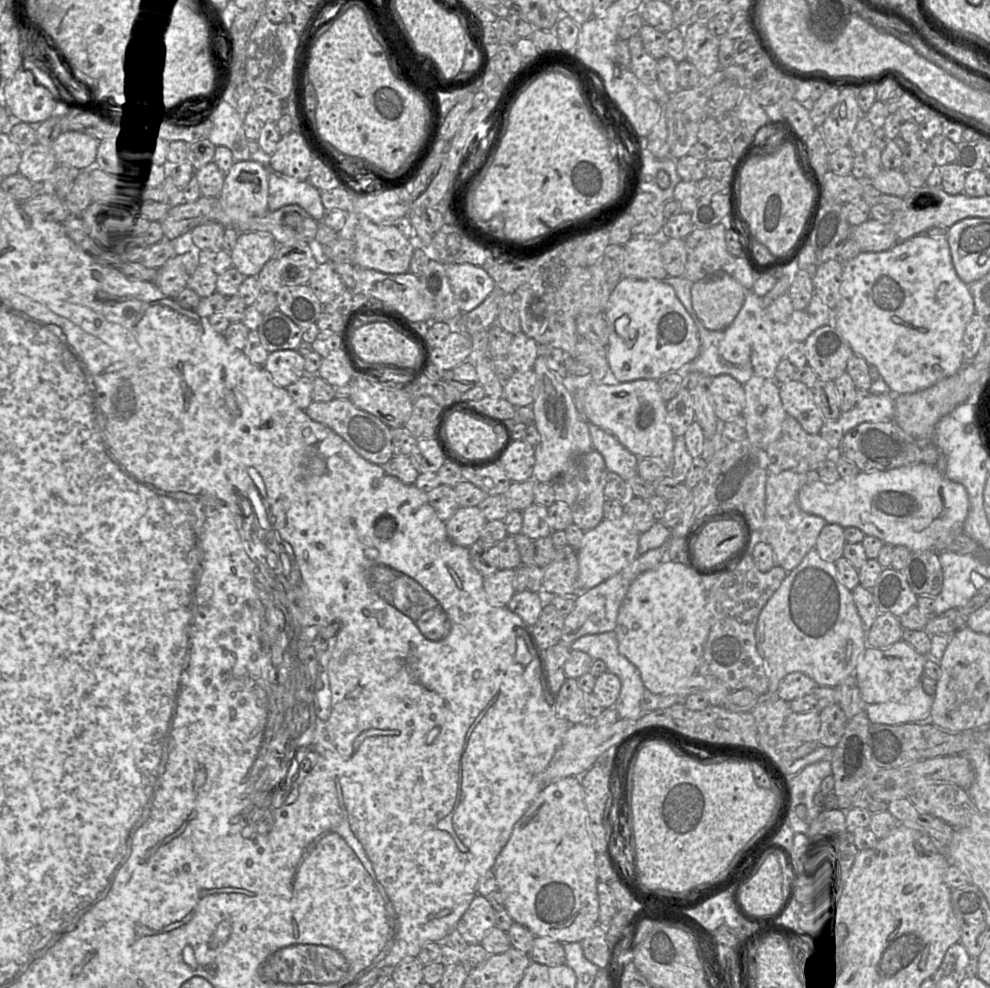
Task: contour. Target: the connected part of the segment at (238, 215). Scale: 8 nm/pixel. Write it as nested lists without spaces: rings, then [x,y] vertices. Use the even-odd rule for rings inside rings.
[[[254,159],[235,161],[224,175],[218,196],[223,211],[233,223],[268,212],[269,168]]]

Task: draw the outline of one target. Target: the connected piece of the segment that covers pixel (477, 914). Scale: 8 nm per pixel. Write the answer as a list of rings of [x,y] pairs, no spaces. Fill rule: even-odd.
[[[476,895],[455,929],[469,944],[480,944],[487,932],[495,926],[495,913],[486,897]]]

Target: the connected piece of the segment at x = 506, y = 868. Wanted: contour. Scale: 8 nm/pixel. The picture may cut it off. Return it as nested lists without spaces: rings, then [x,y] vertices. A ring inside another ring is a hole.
[[[580,777],[547,784],[513,826],[492,867],[498,890],[505,900],[505,910],[514,922],[527,927],[535,937],[552,938],[561,943],[581,942],[593,927],[601,925],[596,857],[597,852],[587,831],[587,809]]]

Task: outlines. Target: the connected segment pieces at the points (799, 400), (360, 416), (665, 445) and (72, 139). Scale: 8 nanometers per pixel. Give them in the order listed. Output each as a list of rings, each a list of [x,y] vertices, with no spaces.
[[[792,380],[779,384],[780,398],[783,408],[788,415],[794,417],[802,426],[802,428],[809,434],[819,434],[825,422],[821,410],[815,402],[812,389],[798,380]]]
[[[349,399],[313,401],[304,411],[313,421],[333,430],[364,459],[383,466],[394,456],[392,429],[376,416],[357,408]]]
[[[639,379],[616,385],[589,384],[583,391],[583,407],[588,422],[612,434],[622,446],[639,459],[660,459],[670,467],[673,462],[675,436],[667,423],[666,402],[662,399],[657,380]]]
[[[63,131],[51,144],[58,164],[90,169],[96,164],[100,140],[84,132]]]

